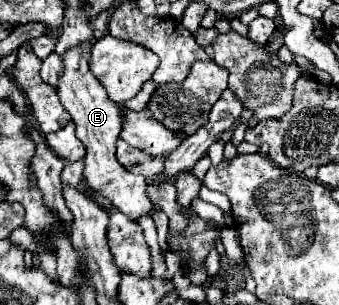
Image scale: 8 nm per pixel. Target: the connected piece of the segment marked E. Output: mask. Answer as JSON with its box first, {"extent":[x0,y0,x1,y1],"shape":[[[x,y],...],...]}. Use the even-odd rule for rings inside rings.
{"extent":[56,42,152,222],"shape":[[[82,42],[74,48],[70,48],[62,56],[62,70],[58,74],[58,84],[56,92],[60,96],[62,106],[66,112],[72,116],[76,124],[76,136],[86,148],[86,168],[84,168],[84,178],[88,186],[98,192],[100,196],[108,198],[118,212],[126,214],[130,220],[140,222],[142,216],[148,216],[152,210],[152,202],[146,196],[146,186],[144,186],[144,176],[128,172],[118,160],[116,160],[116,140],[122,128],[122,116],[120,108],[106,96],[106,90],[102,84],[92,76],[90,72],[90,42]]]}

